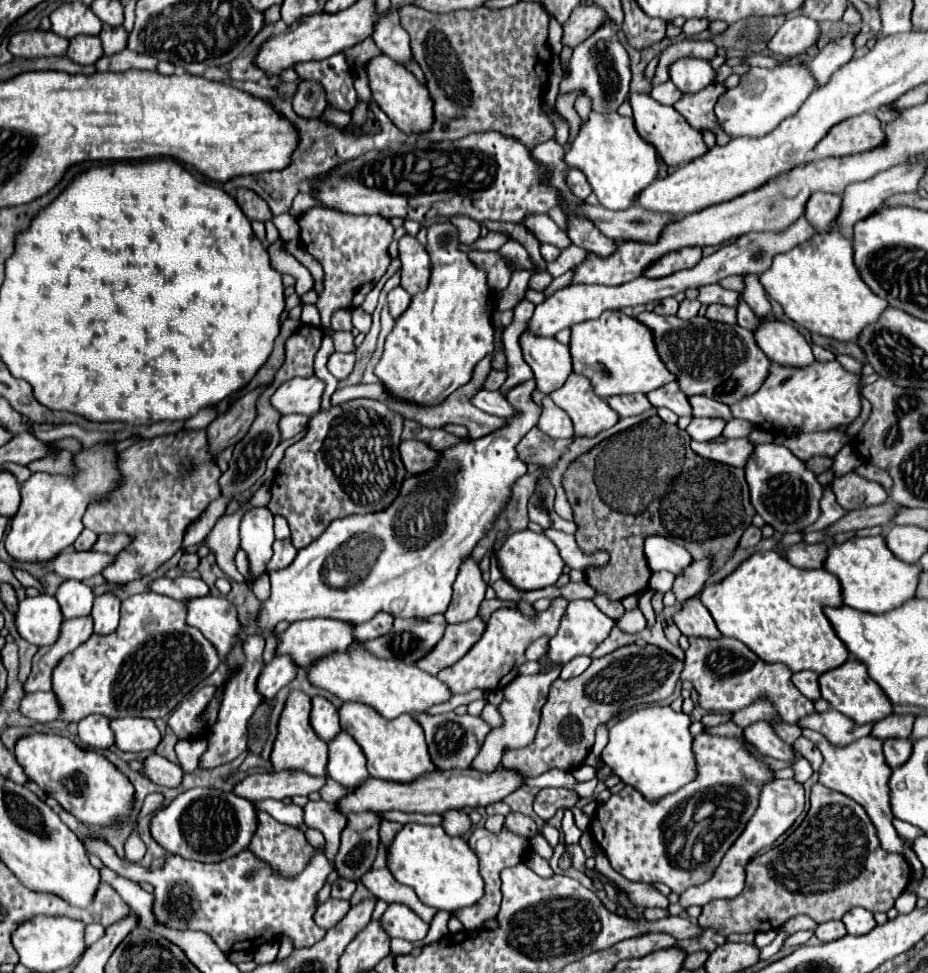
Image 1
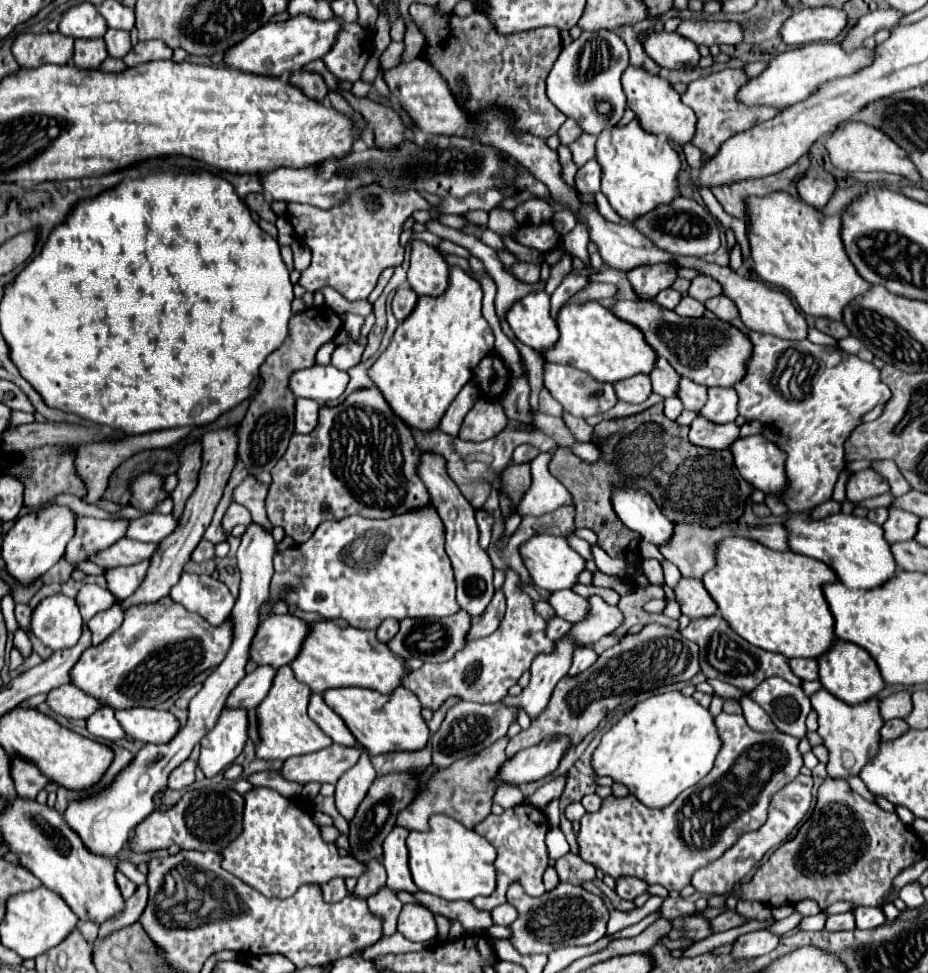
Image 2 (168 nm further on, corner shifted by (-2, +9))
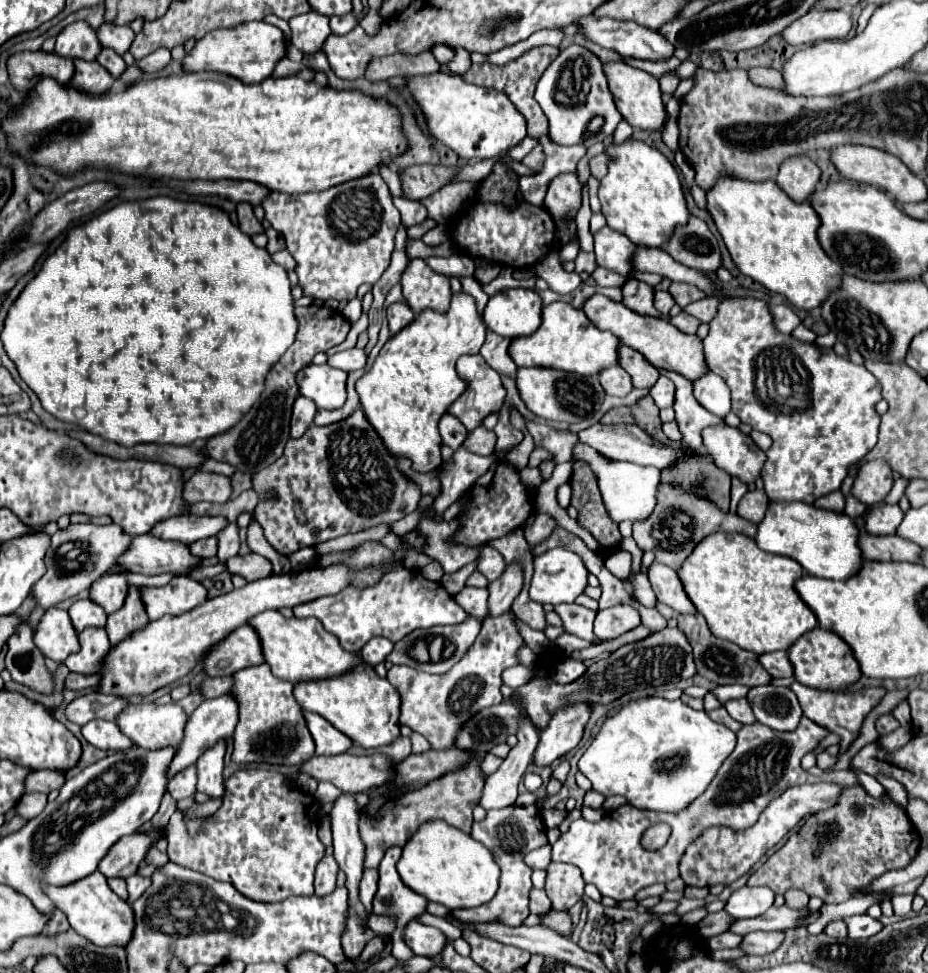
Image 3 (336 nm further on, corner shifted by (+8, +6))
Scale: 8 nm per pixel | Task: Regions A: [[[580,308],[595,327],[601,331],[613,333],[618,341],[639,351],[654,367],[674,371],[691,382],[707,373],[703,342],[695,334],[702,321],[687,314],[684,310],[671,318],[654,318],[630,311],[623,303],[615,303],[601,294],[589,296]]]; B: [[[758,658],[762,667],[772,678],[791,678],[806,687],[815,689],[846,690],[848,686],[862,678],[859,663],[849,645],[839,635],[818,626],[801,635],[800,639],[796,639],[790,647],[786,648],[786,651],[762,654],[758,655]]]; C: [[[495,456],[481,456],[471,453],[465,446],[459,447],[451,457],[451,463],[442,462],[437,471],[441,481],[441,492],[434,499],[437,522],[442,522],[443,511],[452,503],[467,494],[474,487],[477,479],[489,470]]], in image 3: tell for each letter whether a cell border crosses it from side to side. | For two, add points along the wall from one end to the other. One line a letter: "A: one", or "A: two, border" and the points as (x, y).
A: two, border (668, 318), (674, 326), (684, 333), (695, 334)
B: two, border (786, 650), (787, 658), (792, 667), (793, 678)
C: one

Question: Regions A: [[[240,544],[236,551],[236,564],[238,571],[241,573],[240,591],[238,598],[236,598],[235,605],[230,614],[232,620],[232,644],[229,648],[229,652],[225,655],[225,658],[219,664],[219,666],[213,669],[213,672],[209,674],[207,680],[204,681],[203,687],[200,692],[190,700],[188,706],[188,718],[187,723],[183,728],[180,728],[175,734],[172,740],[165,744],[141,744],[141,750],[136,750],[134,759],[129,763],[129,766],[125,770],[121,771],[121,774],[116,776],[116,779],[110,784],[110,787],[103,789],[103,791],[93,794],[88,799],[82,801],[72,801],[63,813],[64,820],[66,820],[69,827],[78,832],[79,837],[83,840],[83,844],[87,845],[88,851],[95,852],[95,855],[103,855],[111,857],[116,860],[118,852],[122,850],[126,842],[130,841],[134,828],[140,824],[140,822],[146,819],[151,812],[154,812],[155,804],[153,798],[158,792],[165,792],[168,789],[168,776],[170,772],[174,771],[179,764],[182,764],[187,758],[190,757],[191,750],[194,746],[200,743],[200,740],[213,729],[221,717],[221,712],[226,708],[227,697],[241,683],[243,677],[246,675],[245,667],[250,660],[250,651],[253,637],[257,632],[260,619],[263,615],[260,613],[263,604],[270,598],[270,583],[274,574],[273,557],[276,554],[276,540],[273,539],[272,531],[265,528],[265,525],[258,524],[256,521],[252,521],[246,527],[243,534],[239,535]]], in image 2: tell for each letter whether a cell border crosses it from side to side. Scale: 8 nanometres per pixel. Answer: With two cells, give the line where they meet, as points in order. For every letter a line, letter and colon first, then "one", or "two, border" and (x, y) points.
A: one

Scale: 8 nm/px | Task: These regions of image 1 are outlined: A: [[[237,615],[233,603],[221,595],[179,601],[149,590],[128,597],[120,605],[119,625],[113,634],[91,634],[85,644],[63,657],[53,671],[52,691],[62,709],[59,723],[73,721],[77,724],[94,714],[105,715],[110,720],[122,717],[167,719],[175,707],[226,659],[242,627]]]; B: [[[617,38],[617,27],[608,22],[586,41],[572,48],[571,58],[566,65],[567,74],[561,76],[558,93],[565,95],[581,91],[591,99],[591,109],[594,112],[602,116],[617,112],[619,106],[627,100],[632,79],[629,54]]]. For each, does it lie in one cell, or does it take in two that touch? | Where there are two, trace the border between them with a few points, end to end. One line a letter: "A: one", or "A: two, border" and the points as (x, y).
A: two, border (182, 601), (185, 610), (185, 621), (190, 626), (196, 628), (212, 644), (222, 660)
B: one

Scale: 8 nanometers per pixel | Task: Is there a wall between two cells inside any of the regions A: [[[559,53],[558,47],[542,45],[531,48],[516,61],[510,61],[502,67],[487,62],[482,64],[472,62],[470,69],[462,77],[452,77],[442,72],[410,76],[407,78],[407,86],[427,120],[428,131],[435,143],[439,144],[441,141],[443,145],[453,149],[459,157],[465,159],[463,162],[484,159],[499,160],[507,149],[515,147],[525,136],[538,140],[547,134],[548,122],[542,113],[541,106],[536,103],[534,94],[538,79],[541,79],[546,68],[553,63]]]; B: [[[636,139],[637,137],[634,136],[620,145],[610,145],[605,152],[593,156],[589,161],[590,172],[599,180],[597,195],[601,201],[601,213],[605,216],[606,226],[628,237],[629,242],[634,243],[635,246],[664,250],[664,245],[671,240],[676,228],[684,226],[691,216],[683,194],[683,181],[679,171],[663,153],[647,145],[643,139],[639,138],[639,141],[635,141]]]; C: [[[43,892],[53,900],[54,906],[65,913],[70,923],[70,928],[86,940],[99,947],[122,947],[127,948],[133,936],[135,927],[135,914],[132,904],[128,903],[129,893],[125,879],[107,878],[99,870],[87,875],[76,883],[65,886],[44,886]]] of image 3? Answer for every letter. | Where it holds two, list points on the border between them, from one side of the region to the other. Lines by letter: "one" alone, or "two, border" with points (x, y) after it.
A: two, border (461, 78), (473, 84), (501, 90), (525, 119), (527, 135)
B: two, border (605, 152), (610, 156), (611, 160), (607, 165), (605, 173), (599, 180)
C: two, border (108, 880), (108, 886), (127, 902)

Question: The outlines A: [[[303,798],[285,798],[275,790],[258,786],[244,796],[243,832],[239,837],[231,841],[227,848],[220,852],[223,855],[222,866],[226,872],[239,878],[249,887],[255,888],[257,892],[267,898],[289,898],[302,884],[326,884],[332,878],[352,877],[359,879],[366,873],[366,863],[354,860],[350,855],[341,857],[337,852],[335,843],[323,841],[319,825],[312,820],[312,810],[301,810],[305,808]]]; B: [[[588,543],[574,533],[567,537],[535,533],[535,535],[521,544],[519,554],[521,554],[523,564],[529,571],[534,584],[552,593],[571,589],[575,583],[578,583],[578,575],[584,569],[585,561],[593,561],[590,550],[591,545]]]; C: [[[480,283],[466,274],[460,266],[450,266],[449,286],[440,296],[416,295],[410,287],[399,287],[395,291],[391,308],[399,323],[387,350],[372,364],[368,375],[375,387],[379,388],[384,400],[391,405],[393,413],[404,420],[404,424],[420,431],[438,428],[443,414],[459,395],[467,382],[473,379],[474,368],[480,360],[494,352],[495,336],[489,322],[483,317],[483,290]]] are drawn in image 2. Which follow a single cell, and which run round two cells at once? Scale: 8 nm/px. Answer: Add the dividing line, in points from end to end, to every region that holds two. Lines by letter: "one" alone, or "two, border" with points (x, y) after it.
A: one
B: two, border (566, 537), (567, 542), (585, 560)
C: two, border (418, 297), (411, 313), (399, 323)

